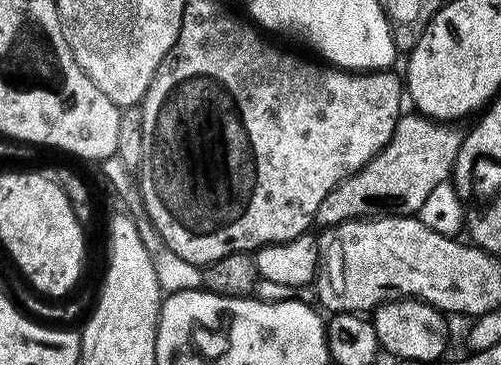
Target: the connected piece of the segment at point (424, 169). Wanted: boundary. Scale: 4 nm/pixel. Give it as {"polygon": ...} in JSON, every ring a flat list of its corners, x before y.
{"polygon":[[418,112,404,113,399,123,395,126,395,134,385,144,382,152,375,156,374,162,362,172,349,176,337,188,317,204,314,225,319,228,334,228,343,222,350,222,353,218,369,218,385,214,397,214,400,216,418,215,421,204,429,200,429,192,437,188,439,182,448,181,451,177,451,169,455,163,455,157,459,151,459,145,463,143,463,134,455,131,451,124,436,124,430,118,424,118]]}

